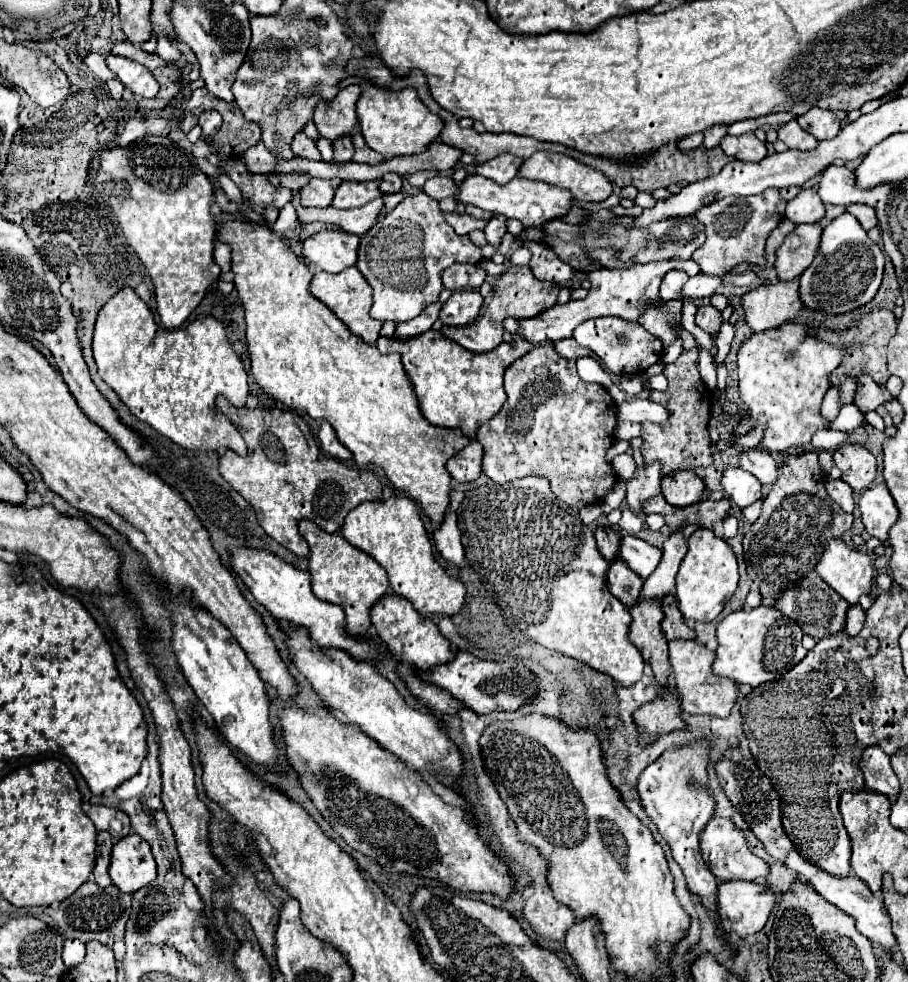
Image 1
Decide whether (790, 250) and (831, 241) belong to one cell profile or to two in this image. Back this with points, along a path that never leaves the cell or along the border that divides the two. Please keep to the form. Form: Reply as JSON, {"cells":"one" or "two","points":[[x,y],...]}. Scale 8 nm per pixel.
{"cells":"two","points":[[799,278],[800,274],[814,261],[818,246],[820,245],[820,238],[822,237],[822,224]]}

